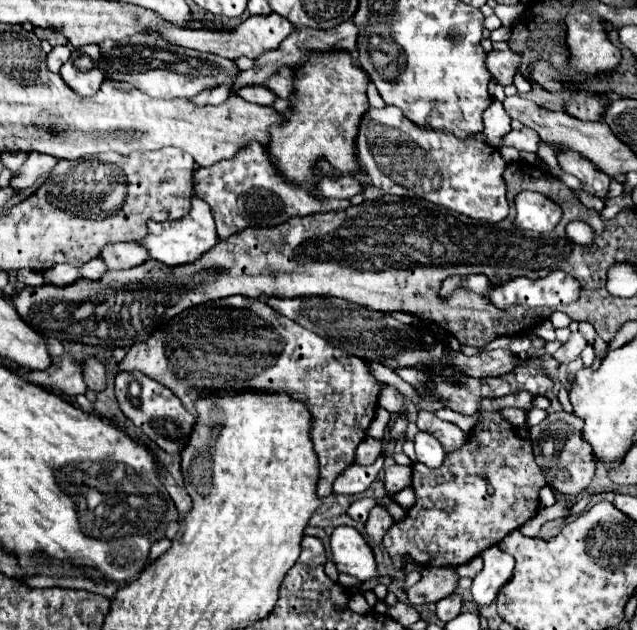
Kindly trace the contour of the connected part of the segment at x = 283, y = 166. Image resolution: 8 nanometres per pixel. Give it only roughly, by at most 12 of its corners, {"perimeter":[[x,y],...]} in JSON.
{"perimeter":[[345,52],[297,66],[287,124],[271,152],[289,182],[311,190],[359,168],[353,146],[369,108],[367,72]]}

